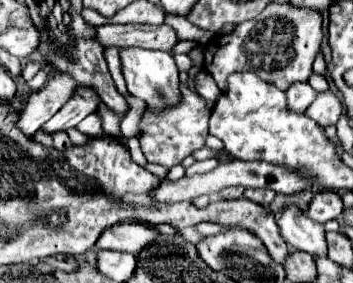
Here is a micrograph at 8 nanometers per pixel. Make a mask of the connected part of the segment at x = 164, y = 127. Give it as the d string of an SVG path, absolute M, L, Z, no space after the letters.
M180 72L179 78L181 81L180 92L182 92L180 102L174 106L166 106L160 112L152 112L150 106L146 106L144 116L138 124L138 140L140 140L142 152L144 152L147 161L166 168L180 164L186 156L200 150L206 142L206 136L208 136L210 110L208 110L204 98L200 98L196 92L192 92L188 88L188 73Z

